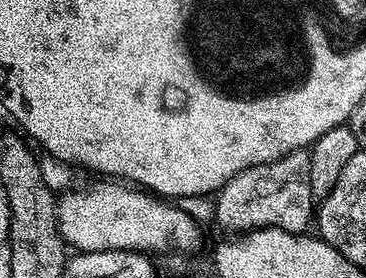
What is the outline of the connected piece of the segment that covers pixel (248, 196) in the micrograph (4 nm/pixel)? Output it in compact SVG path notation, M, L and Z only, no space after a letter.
M294 150L269 164L257 164L237 172L214 195L214 225L227 232L264 230L272 226L290 234L302 234L313 222L313 199L309 188L309 153Z

